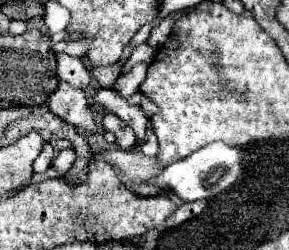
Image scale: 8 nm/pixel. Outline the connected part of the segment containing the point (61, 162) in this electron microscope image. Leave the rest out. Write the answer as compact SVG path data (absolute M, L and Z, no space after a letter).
M61 149L59 155L53 161L53 169L57 169L57 171L69 171L71 165L75 163L75 157L77 155L75 155L73 149Z

